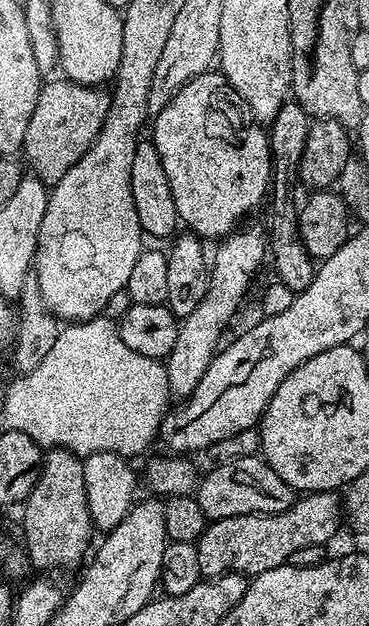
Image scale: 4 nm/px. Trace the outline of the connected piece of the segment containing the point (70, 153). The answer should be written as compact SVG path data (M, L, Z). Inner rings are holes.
M64 77L42 82L39 101L35 101L35 113L31 113L31 121L27 121L27 133L23 144L24 162L30 163L32 174L47 185L57 183L91 149L95 137L103 129L103 121L107 121L110 92L97 87L84 87L81 83L73 83Z

